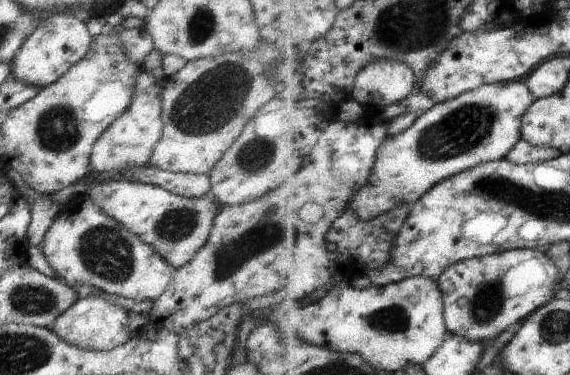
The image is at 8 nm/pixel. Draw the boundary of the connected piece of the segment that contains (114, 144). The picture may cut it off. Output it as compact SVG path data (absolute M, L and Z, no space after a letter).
M139 71L131 105L99 136L92 147L89 169L91 174L120 171L128 167L137 170L147 166L155 144L162 136L162 88L159 79L149 72Z

